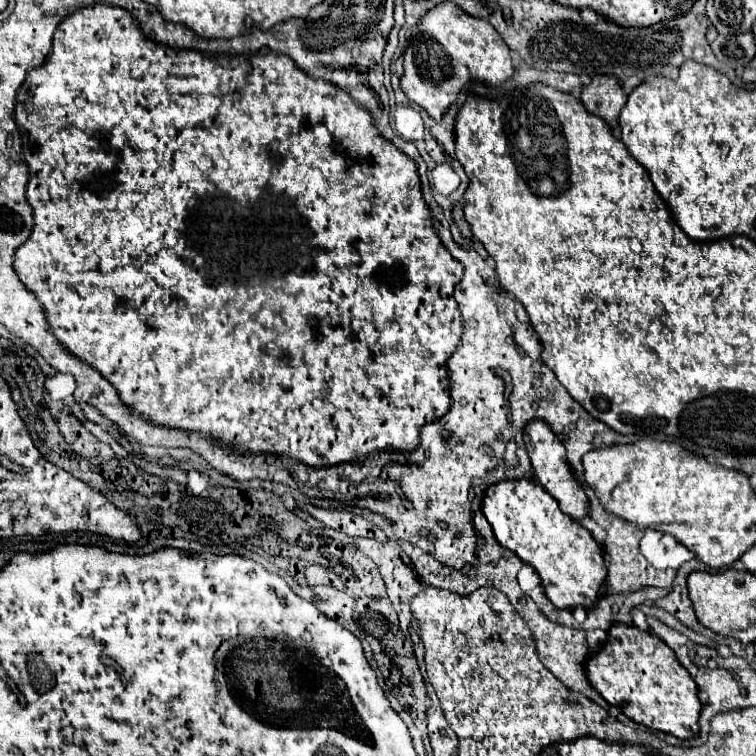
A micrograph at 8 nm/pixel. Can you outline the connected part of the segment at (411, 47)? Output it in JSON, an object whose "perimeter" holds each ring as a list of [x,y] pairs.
{"perimeter":[[[442,3],[424,13],[420,25],[416,25],[410,33],[402,61],[402,91],[436,121],[442,119],[468,81],[480,79],[492,87],[498,87],[514,73],[510,49],[504,45],[496,29],[488,21],[464,13],[456,3]]]}

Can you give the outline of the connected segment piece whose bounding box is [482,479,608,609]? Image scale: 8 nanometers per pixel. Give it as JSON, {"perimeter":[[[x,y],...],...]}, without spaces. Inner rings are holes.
{"perimeter":[[[528,479],[500,481],[486,491],[482,511],[492,525],[498,543],[538,571],[546,597],[558,609],[590,609],[596,605],[608,575],[602,549],[592,533],[562,513],[556,499],[552,499],[538,483]]]}

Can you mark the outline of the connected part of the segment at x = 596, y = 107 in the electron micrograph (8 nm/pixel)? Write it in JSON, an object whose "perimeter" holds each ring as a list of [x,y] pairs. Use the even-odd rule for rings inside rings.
{"perimeter":[[[596,75],[588,85],[582,85],[580,99],[590,113],[606,119],[610,127],[616,127],[618,115],[626,105],[628,95],[624,93],[622,83],[616,81],[616,77]]]}

